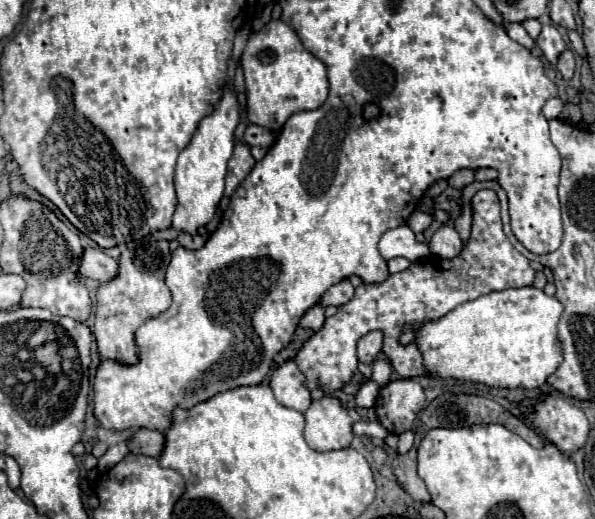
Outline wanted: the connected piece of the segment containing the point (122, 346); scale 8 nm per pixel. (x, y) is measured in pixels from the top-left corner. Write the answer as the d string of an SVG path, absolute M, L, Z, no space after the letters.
M164 239L130 247L120 255L118 275L112 281L102 283L96 291L94 335L96 335L100 357L116 359L122 363L136 363L138 349L134 343L134 331L144 321L164 313L172 301L170 289L164 283L170 257L172 257L170 243Z

